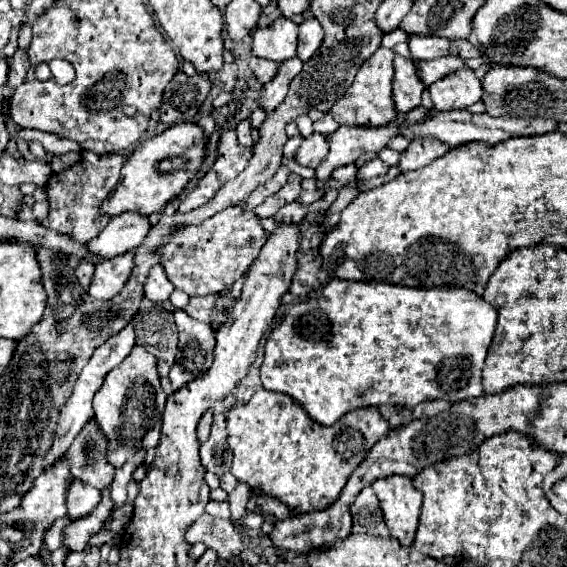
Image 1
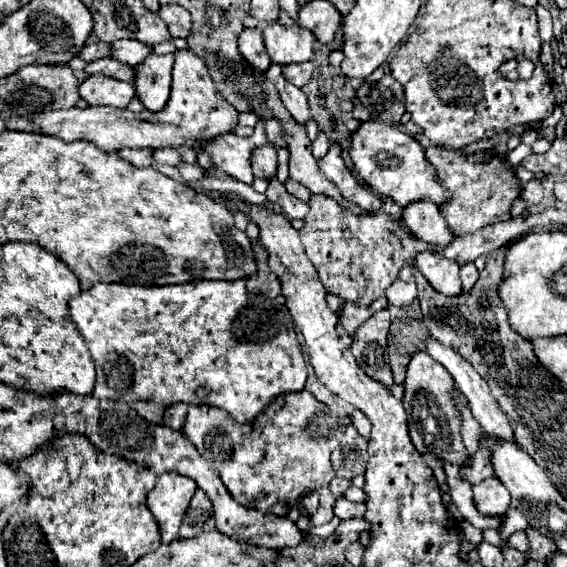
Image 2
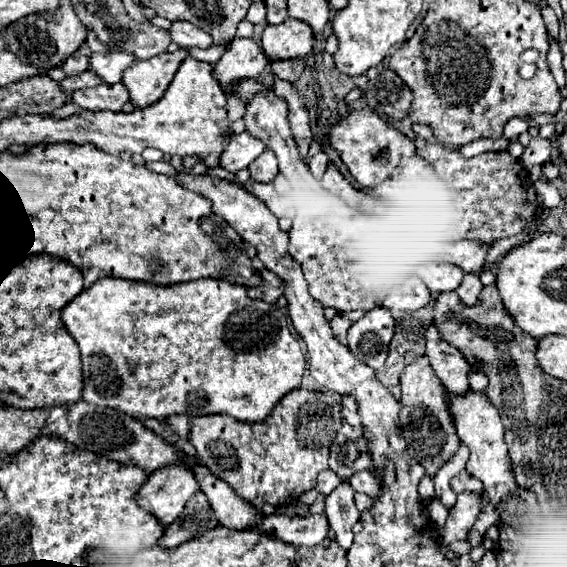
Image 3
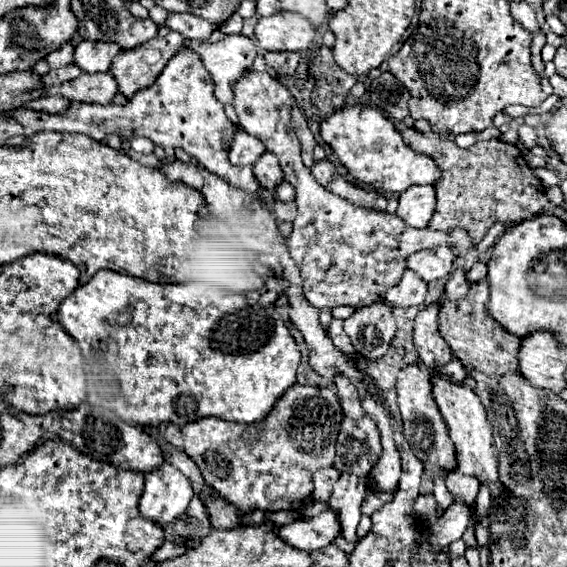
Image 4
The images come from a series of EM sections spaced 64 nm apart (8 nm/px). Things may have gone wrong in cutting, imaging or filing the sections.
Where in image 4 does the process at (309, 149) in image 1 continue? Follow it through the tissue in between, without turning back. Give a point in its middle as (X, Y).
(268, 171)

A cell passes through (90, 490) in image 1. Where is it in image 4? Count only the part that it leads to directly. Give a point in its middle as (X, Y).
(452, 525)

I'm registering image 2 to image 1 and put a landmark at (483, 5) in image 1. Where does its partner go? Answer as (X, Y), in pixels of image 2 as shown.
(84, 4)

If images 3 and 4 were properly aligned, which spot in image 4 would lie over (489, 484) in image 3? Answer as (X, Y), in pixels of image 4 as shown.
(484, 481)

